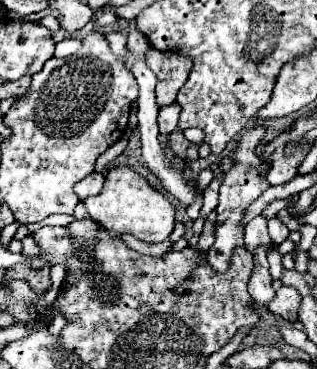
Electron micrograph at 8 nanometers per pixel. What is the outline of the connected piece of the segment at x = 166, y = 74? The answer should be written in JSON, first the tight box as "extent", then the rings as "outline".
{"extent":[145,48,193,106],"outline":[[[149,48],[145,56],[151,70],[157,74],[157,88],[155,88],[157,104],[159,106],[173,104],[177,98],[177,92],[189,78],[189,72],[193,66],[191,58],[185,58],[179,54],[163,54],[161,50],[155,50],[155,48]]]}

